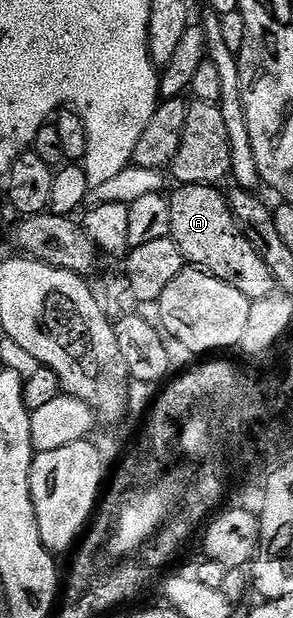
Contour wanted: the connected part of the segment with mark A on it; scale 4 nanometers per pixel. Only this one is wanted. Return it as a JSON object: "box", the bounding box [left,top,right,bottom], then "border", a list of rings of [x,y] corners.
{"box":[168,184,277,300],"border":[[[186,184],[175,189],[176,193],[171,193],[168,205],[170,206],[170,222],[172,223],[172,234],[171,240],[176,243],[178,246],[178,250],[182,250],[182,254],[184,255],[185,261],[189,265],[195,266],[197,268],[203,268],[204,271],[209,272],[212,276],[217,276],[222,282],[226,282],[230,286],[234,286],[234,290],[242,290],[242,294],[246,294],[248,299],[253,300],[261,300],[262,298],[266,298],[267,296],[273,295],[277,291],[276,280],[270,274],[270,266],[266,266],[266,262],[262,262],[262,258],[258,254],[258,250],[254,250],[254,246],[248,241],[247,238],[244,237],[244,232],[238,226],[238,222],[234,218],[234,214],[230,210],[230,206],[228,205],[228,197],[219,187],[213,186],[211,184]]]}

